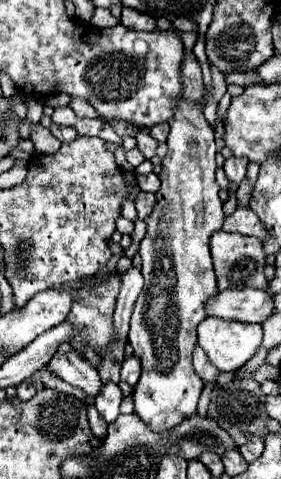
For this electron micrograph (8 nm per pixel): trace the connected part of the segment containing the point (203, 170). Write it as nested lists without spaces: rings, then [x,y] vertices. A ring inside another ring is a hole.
[[[180,99],[174,109],[174,119],[170,119],[170,135],[166,141],[168,153],[162,159],[162,171],[158,175],[162,181],[162,187],[156,193],[154,211],[144,219],[146,237],[140,243],[144,289],[134,305],[128,341],[134,347],[134,355],[142,361],[142,377],[134,389],[136,415],[152,431],[172,429],[184,417],[194,415],[202,387],[204,387],[202,379],[196,375],[192,367],[192,351],[196,345],[196,327],[206,317],[204,305],[212,295],[218,293],[208,243],[210,243],[210,237],[222,229],[224,211],[222,211],[222,201],[218,197],[220,187],[214,179],[214,173],[216,173],[214,129],[204,119],[202,109],[204,109],[204,103],[194,105],[186,99]]]

